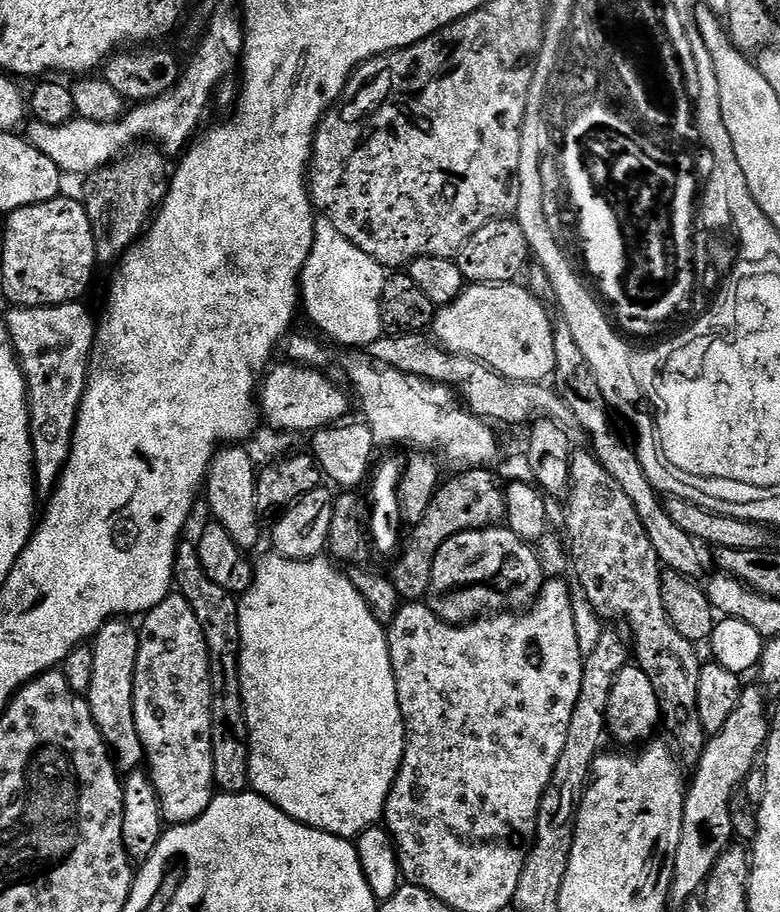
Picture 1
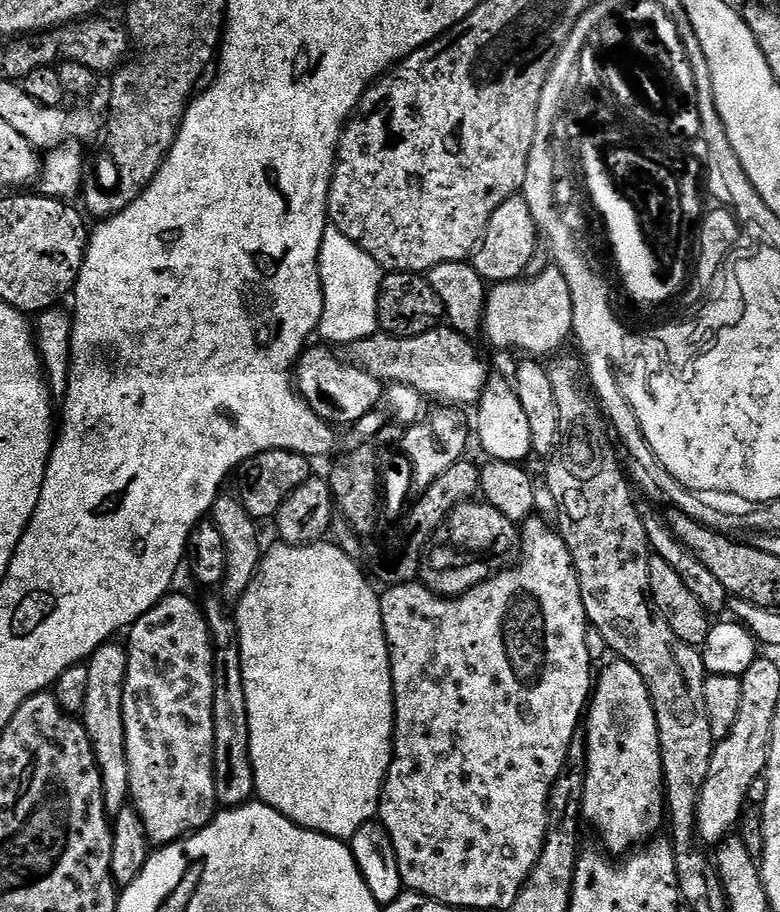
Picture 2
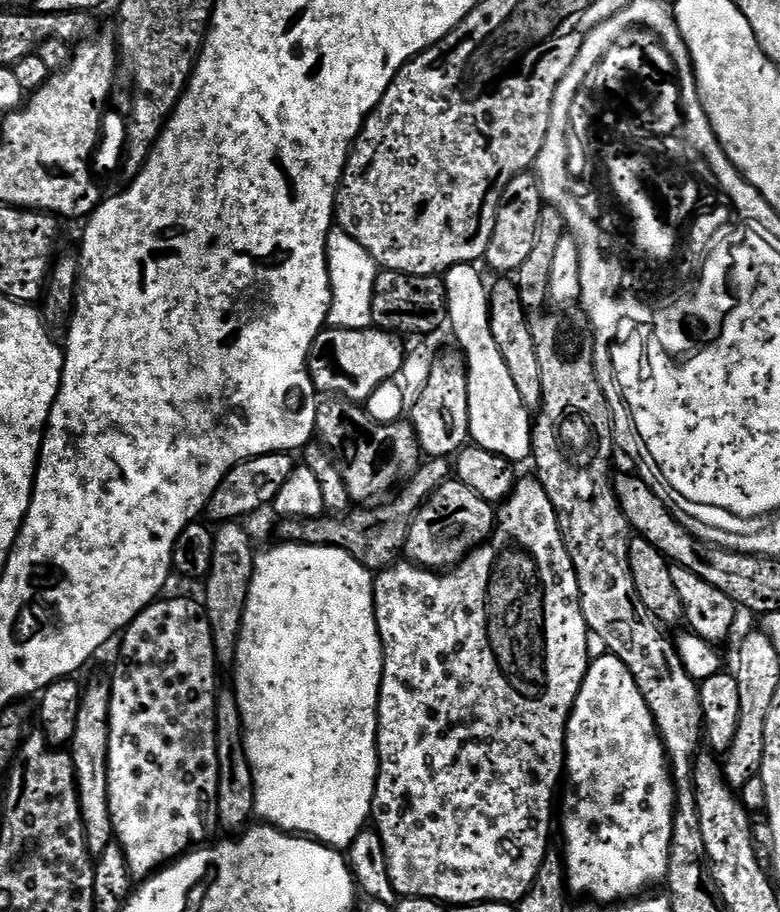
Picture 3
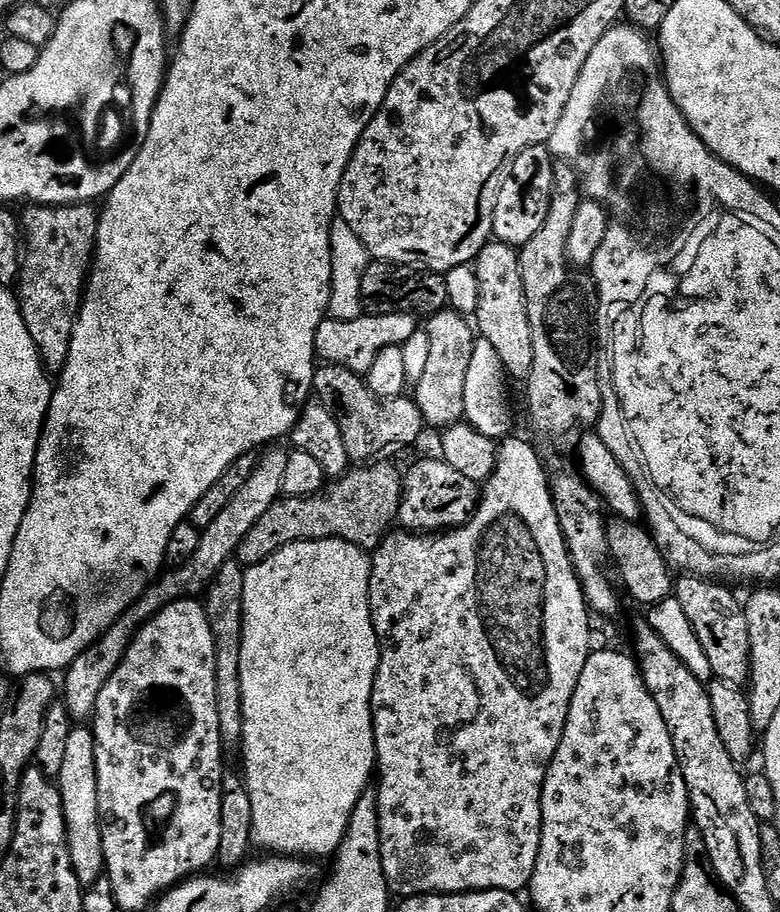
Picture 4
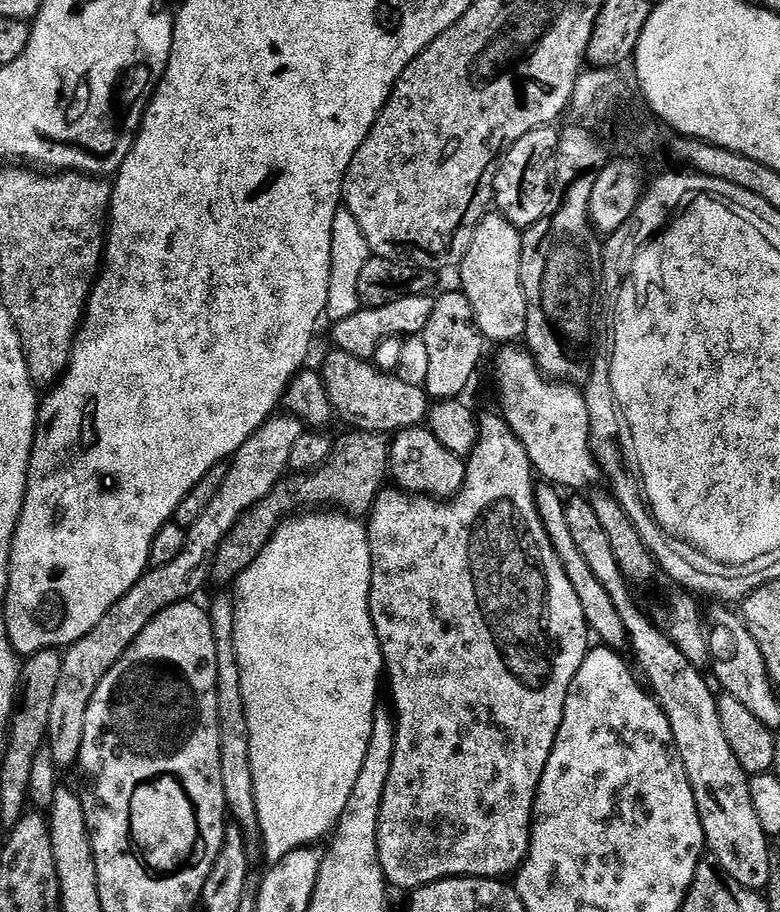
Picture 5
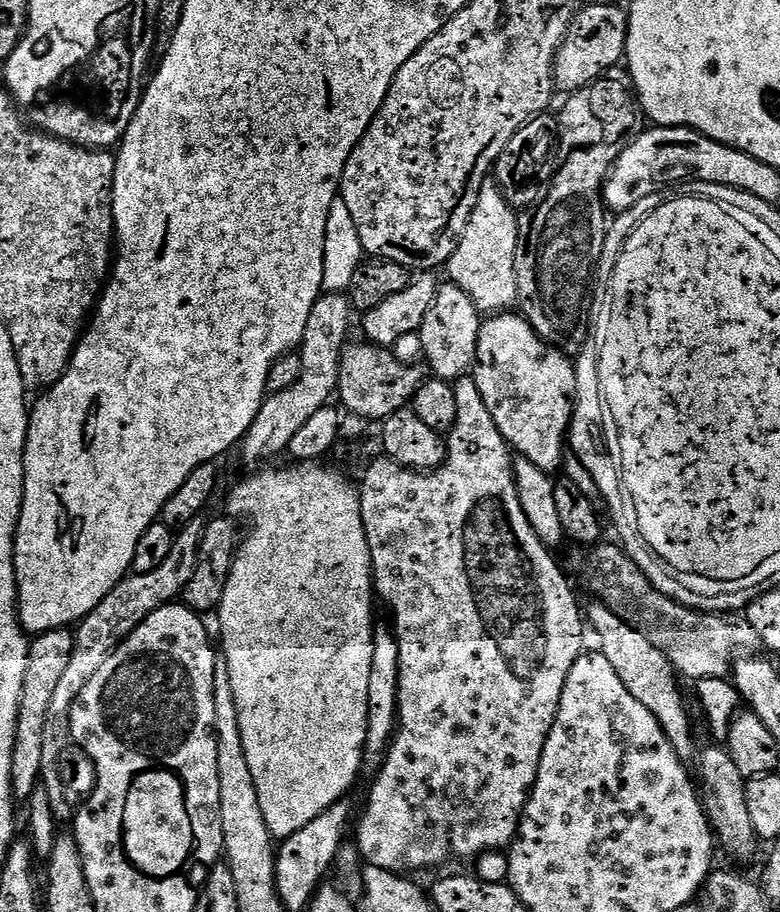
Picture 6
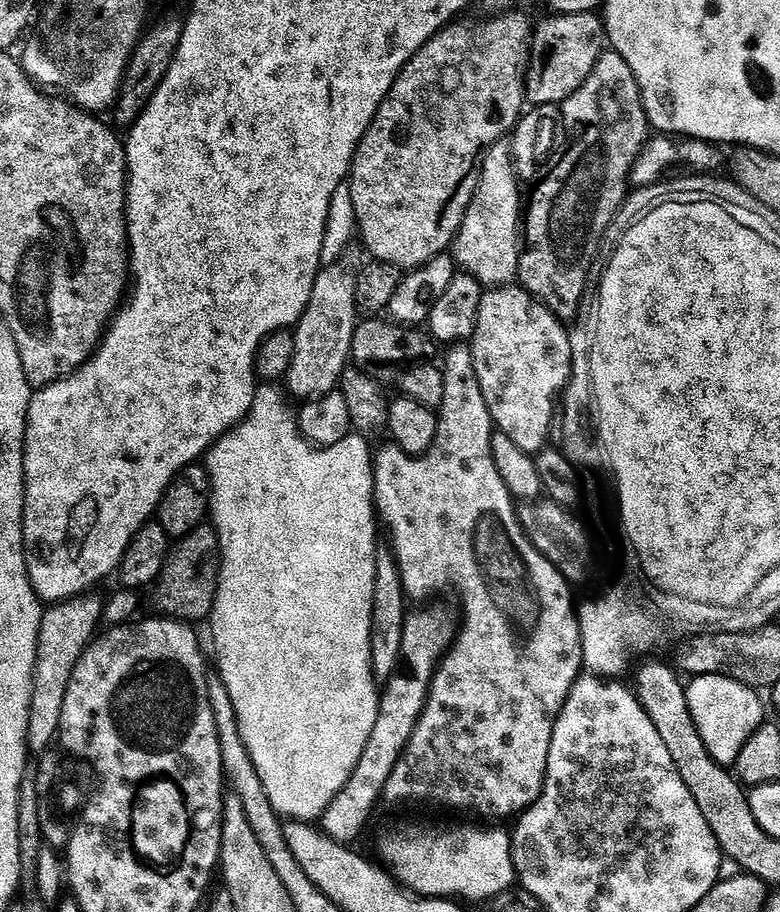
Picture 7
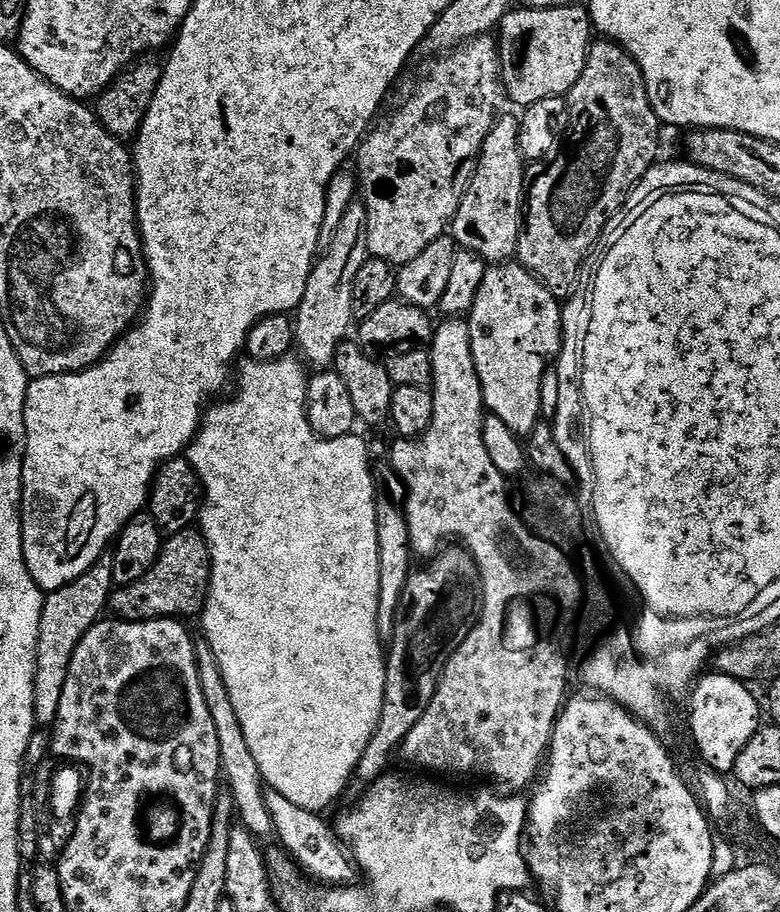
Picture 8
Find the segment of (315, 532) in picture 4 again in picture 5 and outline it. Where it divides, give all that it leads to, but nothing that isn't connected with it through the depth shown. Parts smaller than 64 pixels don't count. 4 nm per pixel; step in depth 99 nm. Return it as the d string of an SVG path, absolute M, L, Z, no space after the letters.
M348 430L345 433L340 441L337 439L333 443L330 458L322 467L303 474L285 475L284 479L278 482L278 486L274 486L274 490L270 494L266 494L266 498L262 498L262 502L258 502L249 512L245 512L239 524L234 526L234 530L230 530L230 534L216 552L216 557L212 563L211 579L213 581L217 580L220 586L235 585L236 581L240 579L240 575L254 562L254 558L258 558L258 554L262 554L266 550L270 538L280 529L281 524L305 510L339 509L339 511L350 516L367 517L368 513L372 511L378 494L385 487L390 476L388 467L389 441L378 432Z

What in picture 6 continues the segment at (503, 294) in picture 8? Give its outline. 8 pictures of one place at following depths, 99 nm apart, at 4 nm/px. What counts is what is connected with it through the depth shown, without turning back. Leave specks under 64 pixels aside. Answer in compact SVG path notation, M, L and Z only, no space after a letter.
M509 310L492 314L481 323L474 379L482 394L482 402L486 402L486 410L490 410L490 418L494 418L494 426L498 426L508 447L516 456L530 458L534 466L552 474L561 467L566 451L566 437L569 435L576 398L576 365L561 349L550 346L548 341L540 337L537 325L514 313Z

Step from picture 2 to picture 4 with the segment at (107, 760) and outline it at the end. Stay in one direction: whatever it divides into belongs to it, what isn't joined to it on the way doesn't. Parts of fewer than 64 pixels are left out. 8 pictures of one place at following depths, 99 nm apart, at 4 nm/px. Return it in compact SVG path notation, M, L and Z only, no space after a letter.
M73 727L70 738L66 742L66 755L64 755L62 770L58 777L58 787L62 798L62 810L66 818L70 862L74 866L74 874L78 876L80 885L87 886L105 875L100 811L98 810L98 778L94 762L94 734L91 727Z

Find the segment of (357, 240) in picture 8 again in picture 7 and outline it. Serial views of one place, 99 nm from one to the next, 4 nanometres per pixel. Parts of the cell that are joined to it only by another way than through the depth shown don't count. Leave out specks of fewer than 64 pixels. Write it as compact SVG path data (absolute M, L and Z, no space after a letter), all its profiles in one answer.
M348 262L321 267L310 302L294 326L294 362L287 383L316 384L316 396L337 391L344 369L349 367L358 313L354 302L357 269Z

